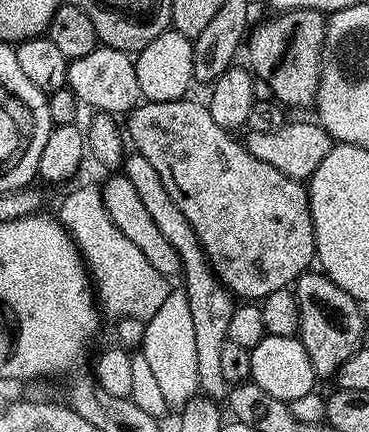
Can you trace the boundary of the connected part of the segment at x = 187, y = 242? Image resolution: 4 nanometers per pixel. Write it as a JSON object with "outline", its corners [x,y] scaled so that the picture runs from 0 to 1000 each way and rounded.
{"outline":[[[358,352],[331,375],[328,400],[350,414],[350,424],[360,424],[393,488],[404,488],[415,516],[425,516],[425,535],[436,535],[436,544],[447,544],[447,553],[469,563],[469,581],[480,581],[485,593],[485,620],[499,660],[493,667],[512,692],[512,731],[523,738],[523,778],[534,792],[534,877],[547,917],[580,924],[612,921],[621,894],[610,868],[599,868],[599,803],[615,787],[621,729],[631,729],[642,704],[640,690],[593,653],[593,644],[572,625],[572,611],[561,606],[561,593],[545,563],[531,553],[528,537],[512,525],[501,498],[480,488],[469,461],[458,461],[436,424],[436,405],[415,396],[404,368]]]}

